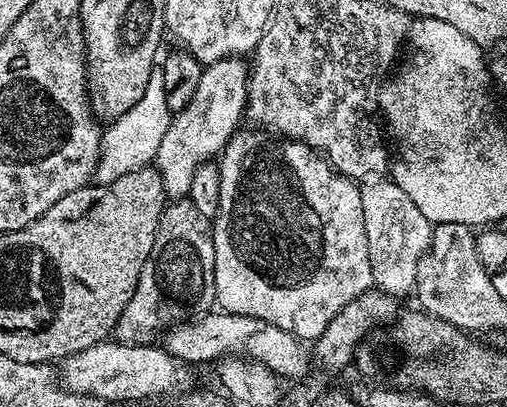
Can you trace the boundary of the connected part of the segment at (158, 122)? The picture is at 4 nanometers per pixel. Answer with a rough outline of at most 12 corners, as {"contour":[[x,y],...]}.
{"contour":[[163,68],[104,126],[93,181],[148,166],[167,135]]}

